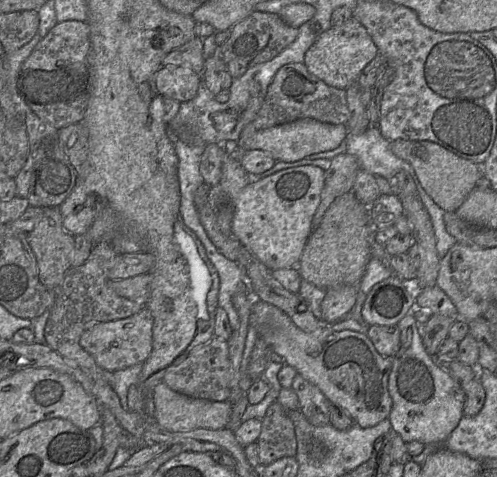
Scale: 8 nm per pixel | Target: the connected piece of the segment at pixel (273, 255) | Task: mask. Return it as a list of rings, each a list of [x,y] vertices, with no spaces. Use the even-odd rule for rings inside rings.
[[[313,165],[280,170],[248,183],[238,195],[232,235],[271,271],[297,268],[313,231],[313,217],[321,200],[325,171]]]

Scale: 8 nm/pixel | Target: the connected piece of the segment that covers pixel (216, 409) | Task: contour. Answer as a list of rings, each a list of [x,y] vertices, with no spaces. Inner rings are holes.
[[[158,384],[152,391],[155,406],[155,423],[170,432],[190,431],[194,429],[218,430],[227,427],[232,413],[228,401],[218,402],[202,398],[193,398],[173,391],[166,384]]]

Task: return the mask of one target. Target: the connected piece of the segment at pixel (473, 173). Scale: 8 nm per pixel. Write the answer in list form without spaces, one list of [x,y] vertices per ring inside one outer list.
[[[398,139],[391,141],[392,152],[408,162],[427,195],[445,212],[455,212],[466,197],[476,188],[481,175],[481,166],[461,158],[443,146],[431,141],[410,141]]]

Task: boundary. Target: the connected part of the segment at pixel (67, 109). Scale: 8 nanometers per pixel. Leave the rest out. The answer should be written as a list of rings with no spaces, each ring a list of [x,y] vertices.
[[[64,21],[57,23],[39,41],[20,68],[17,80],[19,94],[32,112],[58,130],[82,122],[84,118],[92,91],[89,51],[88,22]]]

